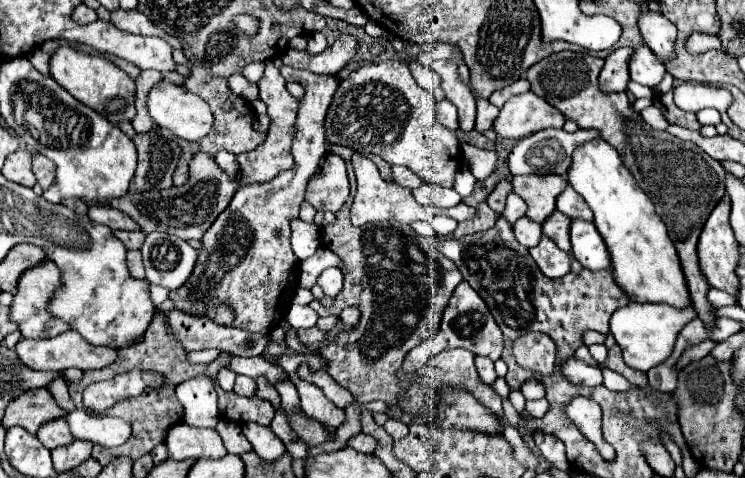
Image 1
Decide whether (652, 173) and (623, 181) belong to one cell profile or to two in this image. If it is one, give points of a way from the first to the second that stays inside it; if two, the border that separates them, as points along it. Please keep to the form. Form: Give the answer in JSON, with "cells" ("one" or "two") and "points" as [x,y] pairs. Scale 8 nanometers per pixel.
{"cells":"two","points":[[599,137],[618,151],[625,167],[632,173],[644,194],[654,203],[656,212],[662,219],[662,222],[664,222],[665,227]]}

